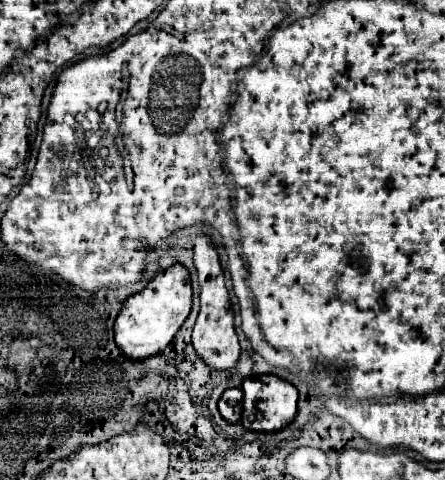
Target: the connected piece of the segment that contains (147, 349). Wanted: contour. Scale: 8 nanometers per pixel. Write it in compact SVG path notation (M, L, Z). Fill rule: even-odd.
M172 264L166 270L158 272L142 292L126 298L116 324L116 344L134 360L144 360L154 352L162 352L166 344L174 338L182 322L186 320L192 306L192 282L190 274L182 264Z

